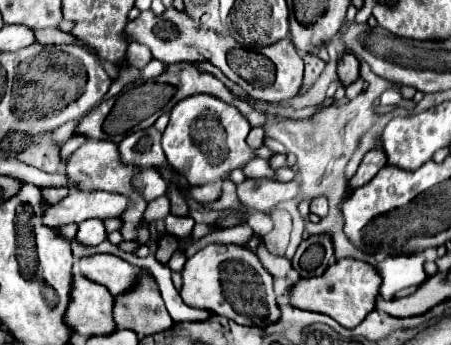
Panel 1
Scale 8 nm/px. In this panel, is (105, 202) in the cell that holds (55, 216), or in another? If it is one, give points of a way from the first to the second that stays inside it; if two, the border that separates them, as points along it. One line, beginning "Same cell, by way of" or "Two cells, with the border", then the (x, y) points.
Same cell, by way of (77, 207)

